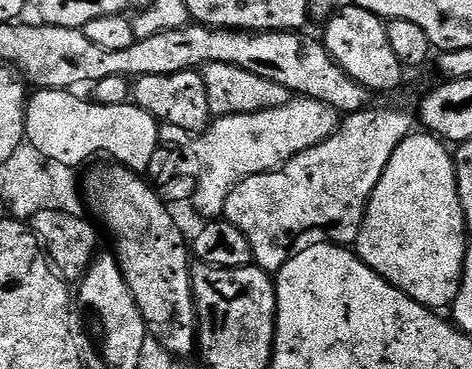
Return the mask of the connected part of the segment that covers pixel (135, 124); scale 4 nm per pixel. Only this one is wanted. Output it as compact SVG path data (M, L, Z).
M70 89L35 90L26 105L25 142L40 149L40 153L51 161L60 161L60 165L75 169L81 168L81 163L88 162L99 151L102 155L111 155L115 164L127 167L129 171L146 173L162 143L158 119L132 101L104 105L89 98L81 99L78 95L81 94Z

